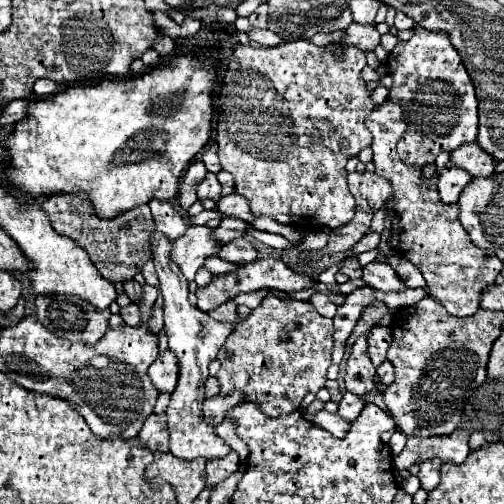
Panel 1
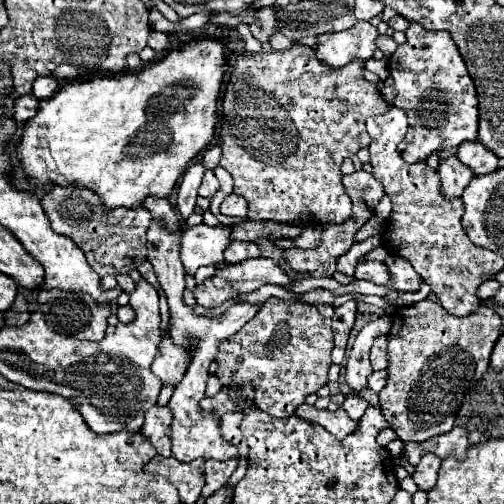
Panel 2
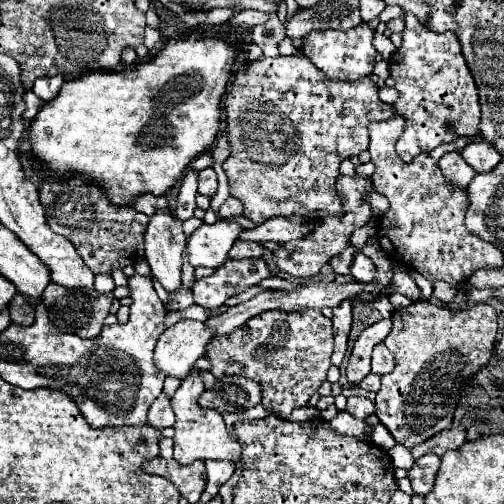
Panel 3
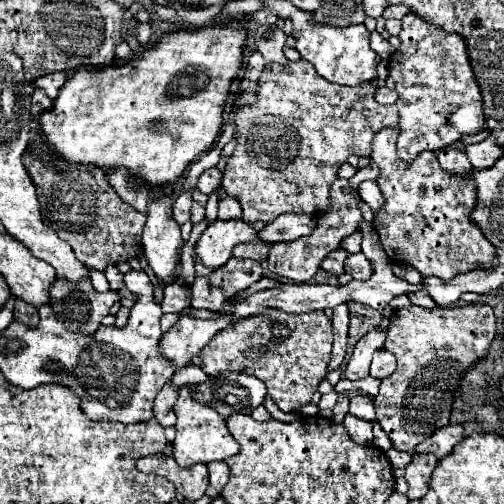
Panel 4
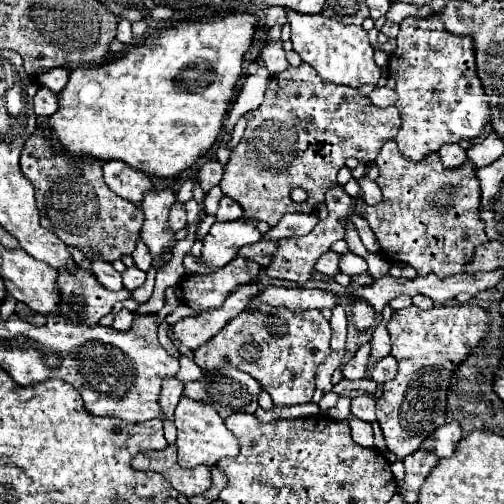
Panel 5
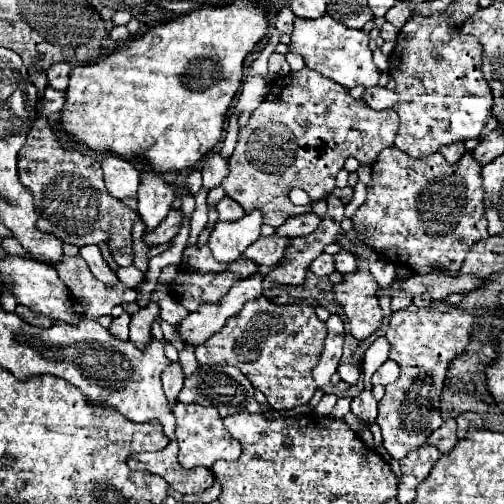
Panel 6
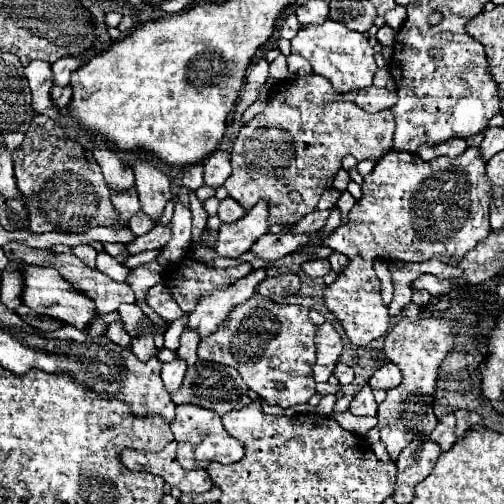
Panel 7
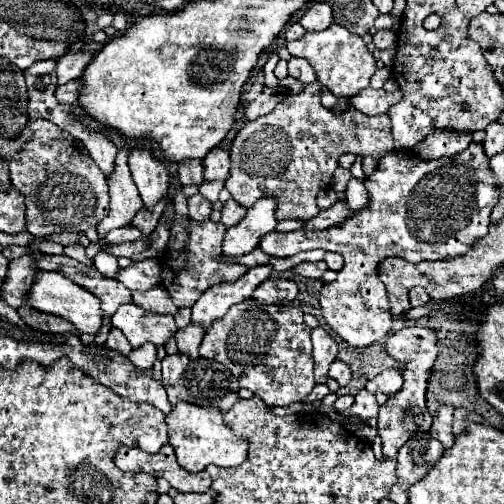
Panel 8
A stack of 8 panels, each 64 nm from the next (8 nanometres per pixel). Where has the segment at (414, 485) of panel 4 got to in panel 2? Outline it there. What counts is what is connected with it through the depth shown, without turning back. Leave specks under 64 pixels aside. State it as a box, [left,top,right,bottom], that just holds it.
[414,454,440,490]

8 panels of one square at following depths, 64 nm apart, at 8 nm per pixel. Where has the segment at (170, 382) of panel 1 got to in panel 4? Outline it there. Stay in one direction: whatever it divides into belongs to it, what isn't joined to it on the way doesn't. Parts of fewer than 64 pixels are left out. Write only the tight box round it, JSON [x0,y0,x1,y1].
[160,310,230,368]

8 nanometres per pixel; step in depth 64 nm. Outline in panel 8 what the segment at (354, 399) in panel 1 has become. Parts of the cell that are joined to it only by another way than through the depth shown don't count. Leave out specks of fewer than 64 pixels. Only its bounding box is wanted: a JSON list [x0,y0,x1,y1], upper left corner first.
[338,390,378,420]

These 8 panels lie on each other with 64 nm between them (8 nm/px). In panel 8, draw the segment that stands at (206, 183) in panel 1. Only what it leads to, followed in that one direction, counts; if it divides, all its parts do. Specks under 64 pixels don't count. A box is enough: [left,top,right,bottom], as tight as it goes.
[202,148,230,182]

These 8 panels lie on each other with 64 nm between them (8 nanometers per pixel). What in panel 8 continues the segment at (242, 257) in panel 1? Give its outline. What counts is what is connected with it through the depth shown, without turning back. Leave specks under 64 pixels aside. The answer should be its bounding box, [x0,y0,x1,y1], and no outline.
[258,142,498,348]

